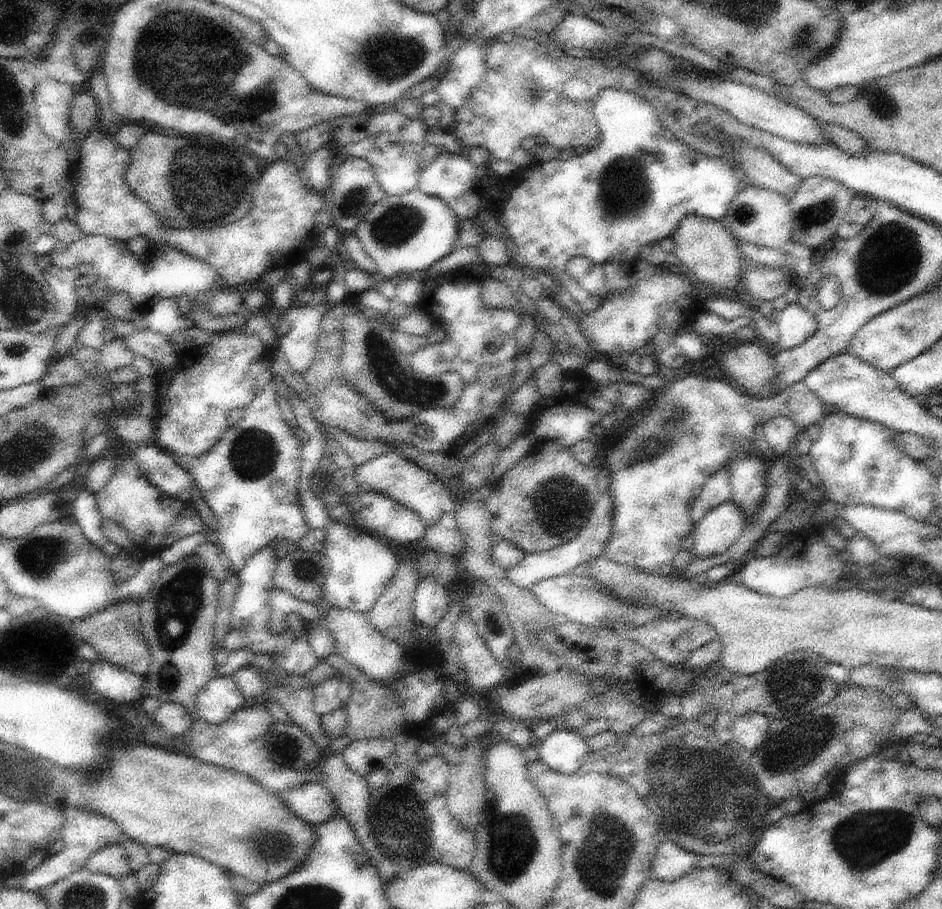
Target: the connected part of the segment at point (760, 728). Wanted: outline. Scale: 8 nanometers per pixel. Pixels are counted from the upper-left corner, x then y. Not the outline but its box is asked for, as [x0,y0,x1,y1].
[733,712,770,753]

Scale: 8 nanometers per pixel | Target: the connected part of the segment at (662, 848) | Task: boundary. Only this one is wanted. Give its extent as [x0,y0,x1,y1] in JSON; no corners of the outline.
[652,839,700,882]

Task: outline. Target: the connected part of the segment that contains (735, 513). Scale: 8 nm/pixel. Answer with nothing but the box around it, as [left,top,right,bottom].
[690,500,747,558]

